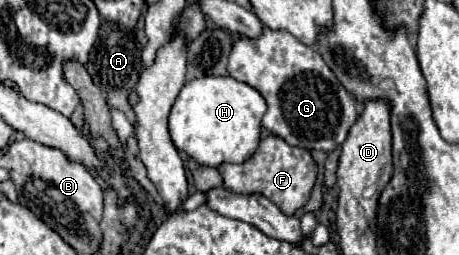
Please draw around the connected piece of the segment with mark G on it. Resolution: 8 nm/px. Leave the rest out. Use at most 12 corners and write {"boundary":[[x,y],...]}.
{"boundary":[[265,26],[227,70],[291,146],[331,152],[357,120],[317,48]]}

